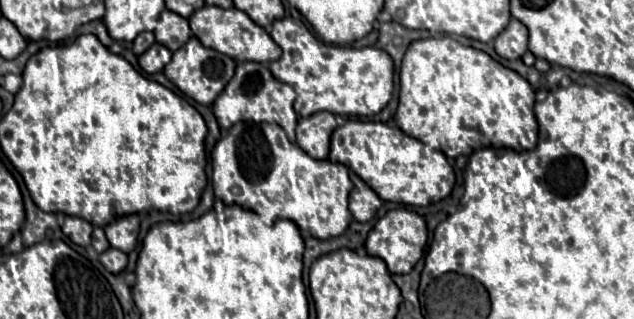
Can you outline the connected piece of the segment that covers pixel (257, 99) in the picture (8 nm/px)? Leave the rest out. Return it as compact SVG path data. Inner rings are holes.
M243 61L235 69L235 77L227 83L223 93L213 103L213 113L217 117L217 123L225 129L229 129L235 121L273 121L281 125L291 141L295 141L295 125L297 125L297 113L293 109L295 91L291 85L281 83L271 75L267 65L255 63L255 61Z

